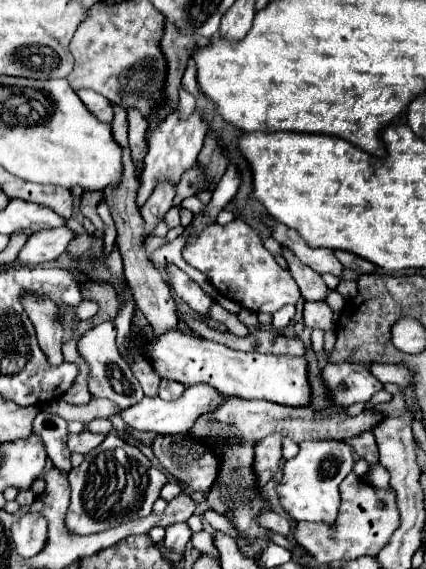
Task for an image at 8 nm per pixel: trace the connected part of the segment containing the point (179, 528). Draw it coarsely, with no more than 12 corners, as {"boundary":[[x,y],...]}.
{"boundary":[[187,523],[167,527],[163,545],[167,551],[183,553],[191,539]]}

